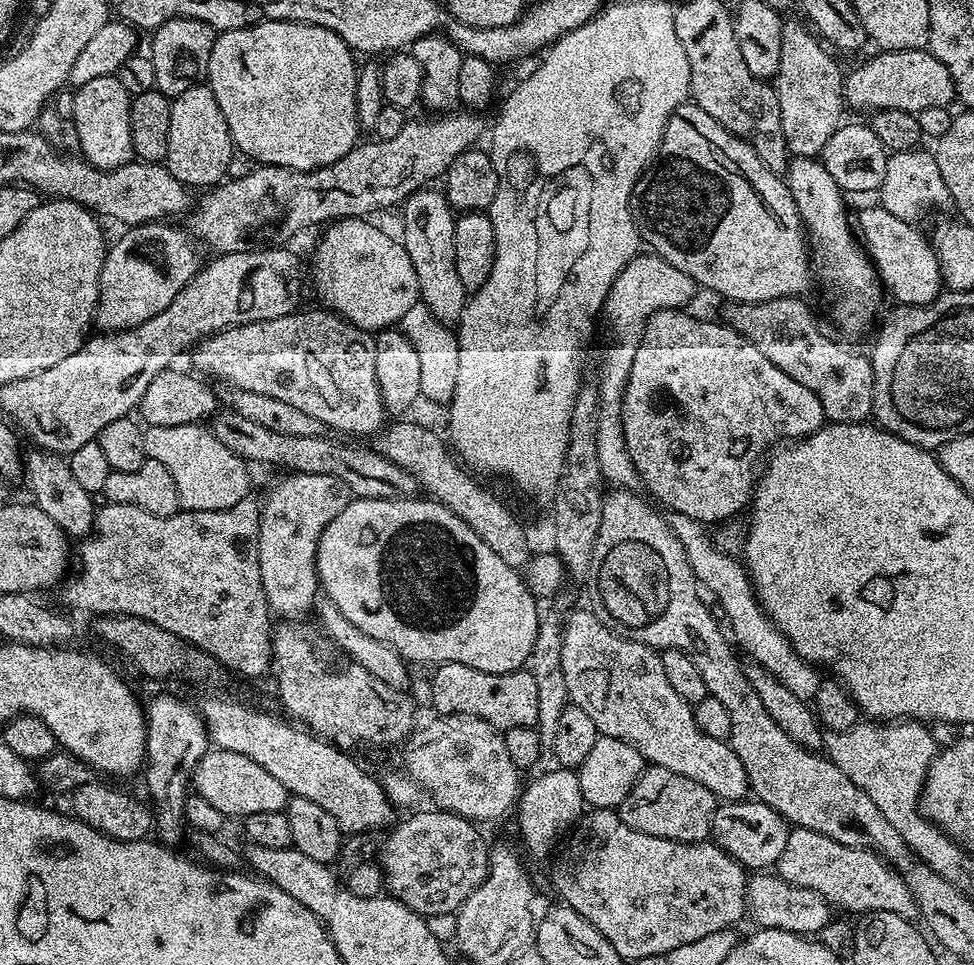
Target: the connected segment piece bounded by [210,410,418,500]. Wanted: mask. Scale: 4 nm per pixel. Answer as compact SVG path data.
M231 410L217 411L211 417L212 433L226 446L226 450L234 450L245 462L256 464L278 464L285 469L306 474L330 474L351 490L353 497L365 500L398 500L412 498L417 495L416 479L402 466L390 462L384 453L375 452L371 446L359 448L359 443L339 444L338 441L323 436L322 438L294 438L286 434L274 434L274 430L266 430L259 422L250 422L250 418L242 418L242 414Z

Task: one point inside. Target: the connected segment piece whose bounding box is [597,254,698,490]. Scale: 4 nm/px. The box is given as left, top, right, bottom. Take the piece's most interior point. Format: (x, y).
(647, 284)

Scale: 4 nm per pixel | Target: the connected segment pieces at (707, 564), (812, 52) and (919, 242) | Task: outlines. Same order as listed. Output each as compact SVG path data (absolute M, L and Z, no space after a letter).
M668 512L666 516L670 530L674 530L674 534L682 542L682 550L686 550L686 558L690 562L690 570L696 576L696 583L705 593L713 592L716 600L720 603L720 608L724 611L724 616L728 619L728 632L733 643L741 650L743 655L748 654L748 658L753 662L762 665L762 667L770 671L784 686L789 687L798 698L813 701L815 694L820 686L822 679L821 673L817 667L801 656L794 650L792 643L781 634L779 628L773 623L771 616L764 611L759 600L756 599L756 591L752 586L750 577L746 571L745 565L739 559L736 560L726 553L720 552L718 545L712 541L712 536L707 527L701 524L699 520L694 518L686 518L686 514L678 514L677 512Z
M803 19L784 20L782 26L782 59L774 77L778 98L778 110L782 122L782 134L786 138L788 152L793 157L819 157L826 142L834 138L845 119L845 73L833 53L822 43L819 35Z
M874 206L862 209L854 224L872 257L879 281L892 291L896 304L929 304L936 300L942 291L940 262L932 249L931 239L925 233L923 236L915 223L896 218L881 206Z

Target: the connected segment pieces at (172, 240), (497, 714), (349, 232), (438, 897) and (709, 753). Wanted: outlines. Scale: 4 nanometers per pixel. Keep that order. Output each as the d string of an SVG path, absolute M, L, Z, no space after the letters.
M153 222L151 224L137 224L129 227L116 241L111 241L105 251L100 275L100 297L96 303L94 324L101 333L126 331L137 327L147 319L154 318L170 305L180 290L194 278L202 267L200 260L201 249L197 241L187 231L175 228L172 222Z
M441 664L430 676L433 709L442 716L473 716L498 730L536 728L538 722L537 683L531 671L490 674L465 664Z
M341 218L333 220L323 229L320 241L316 244L316 253L312 256L312 284L316 287L316 296L327 311L339 314L364 332L375 334L385 328L399 325L400 319L418 303L418 274L414 274L414 262L406 254L403 243L388 232L383 232L368 218Z
M431 811L416 812L409 820L402 821L389 834L388 841L381 843L378 848L378 863L380 871L384 873L387 895L425 918L455 913L488 876L489 849L476 833L477 825L453 812Z
M584 610L572 612L564 620L561 664L569 701L586 710L586 715L594 721L599 735L618 738L634 746L644 755L649 765L674 770L674 774L682 774L686 778L694 778L694 782L702 782L706 790L715 794L717 801L735 802L749 795L746 770L742 766L742 761L738 759L738 754L734 754L728 740L707 736L696 725L693 705L678 698L678 693L670 687L666 674L662 674L662 662L657 649L642 642L624 640L606 626L602 626L602 622L598 622L592 611Z

